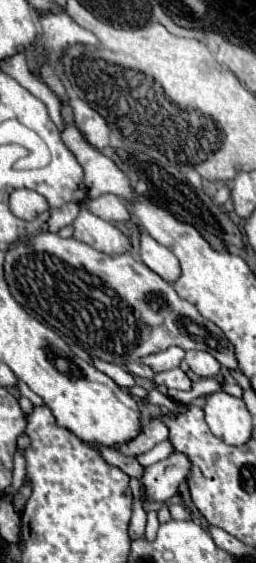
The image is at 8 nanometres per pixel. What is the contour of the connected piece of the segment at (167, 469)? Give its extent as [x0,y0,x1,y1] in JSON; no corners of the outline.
[140,454,190,502]

